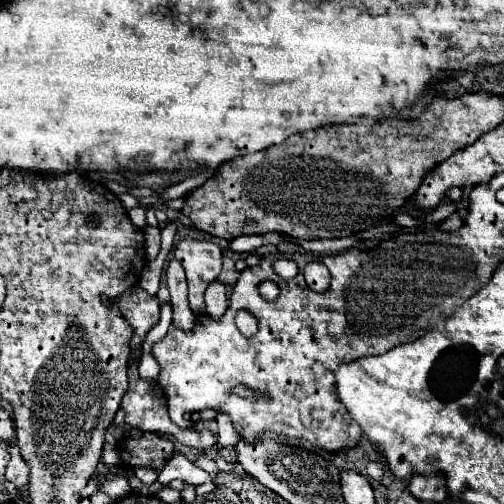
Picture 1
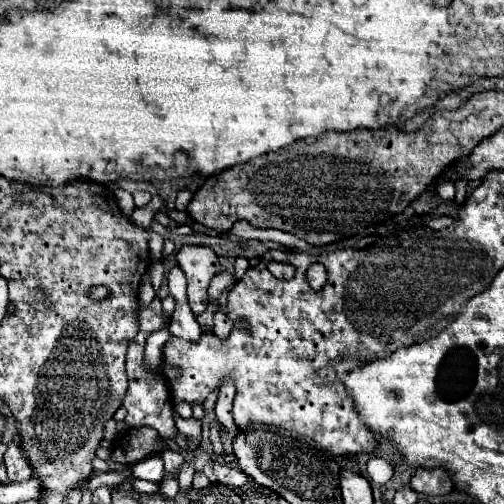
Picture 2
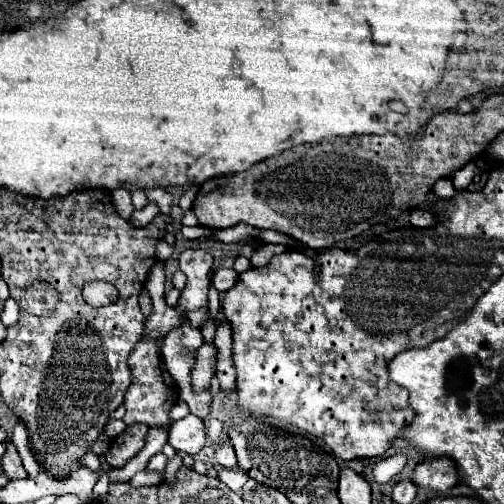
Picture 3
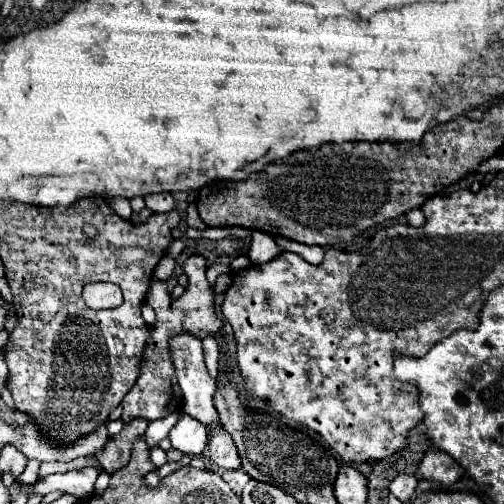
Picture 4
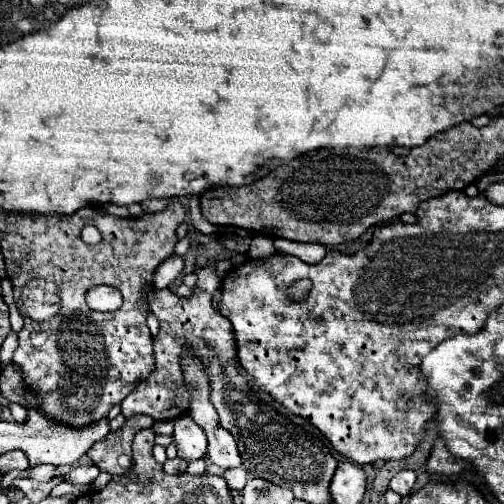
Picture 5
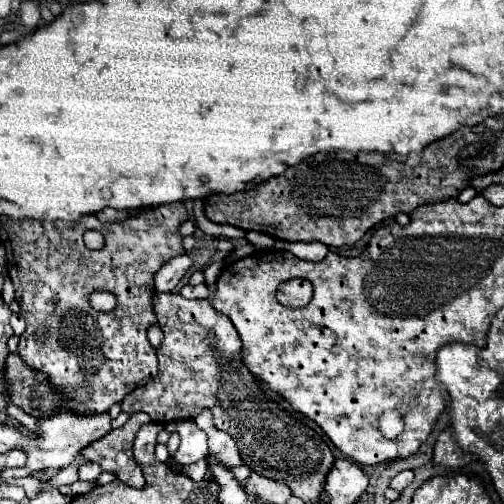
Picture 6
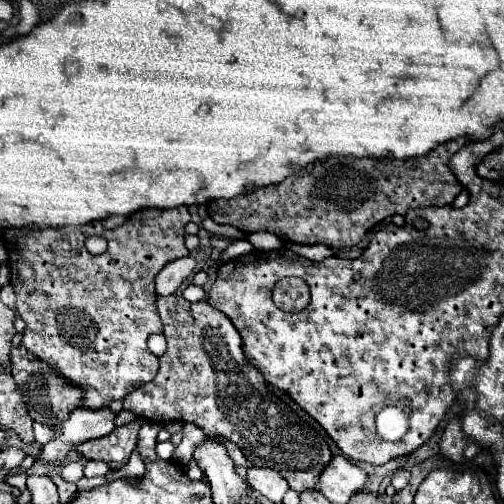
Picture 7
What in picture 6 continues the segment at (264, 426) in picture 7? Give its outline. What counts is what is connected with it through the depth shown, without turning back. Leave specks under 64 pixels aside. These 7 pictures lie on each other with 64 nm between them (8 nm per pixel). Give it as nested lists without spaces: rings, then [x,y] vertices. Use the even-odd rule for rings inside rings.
[[[156,292],[152,298],[154,314],[164,332],[158,346],[158,374],[152,382],[136,388],[122,400],[122,412],[146,412],[154,422],[194,418],[200,406],[194,400],[208,400],[214,426],[230,432],[244,448],[244,464],[264,476],[286,482],[294,496],[304,502],[322,500],[324,480],[334,464],[334,456],[320,434],[292,418],[282,406],[272,402],[248,372],[240,356],[240,336],[230,318],[216,312],[206,298],[186,300],[174,292]]]

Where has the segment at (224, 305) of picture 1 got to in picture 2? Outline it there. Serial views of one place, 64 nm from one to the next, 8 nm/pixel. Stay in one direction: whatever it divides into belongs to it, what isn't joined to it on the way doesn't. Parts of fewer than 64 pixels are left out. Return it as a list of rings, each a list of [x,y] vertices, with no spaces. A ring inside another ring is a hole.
[[[226,271],[221,272],[213,277],[208,288],[208,300],[214,302],[214,300],[220,300],[223,291],[227,286],[233,283],[234,275]],[[218,306],[218,310],[214,312],[214,330],[216,330],[216,336],[226,336],[232,326],[234,326],[234,322],[230,322],[228,316],[222,312],[222,306]]]

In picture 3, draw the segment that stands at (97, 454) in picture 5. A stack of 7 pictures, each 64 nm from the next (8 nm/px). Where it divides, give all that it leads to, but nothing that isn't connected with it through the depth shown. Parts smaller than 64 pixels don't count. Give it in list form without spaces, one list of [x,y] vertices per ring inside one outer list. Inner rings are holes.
[[[132,424],[132,426],[128,426],[120,436],[116,436],[110,442],[110,450],[106,452],[104,460],[112,468],[122,468],[130,458],[134,458],[144,448],[148,430],[150,428],[146,424]]]

